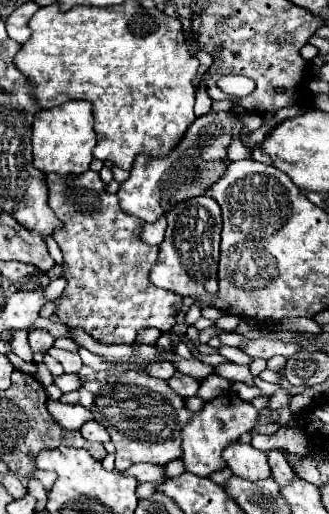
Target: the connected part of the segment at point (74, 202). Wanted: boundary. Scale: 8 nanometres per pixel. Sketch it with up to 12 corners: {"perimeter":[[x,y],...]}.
{"perimeter":[[93,170],[45,174],[67,278],[55,310],[101,344],[171,330],[159,246]]}

